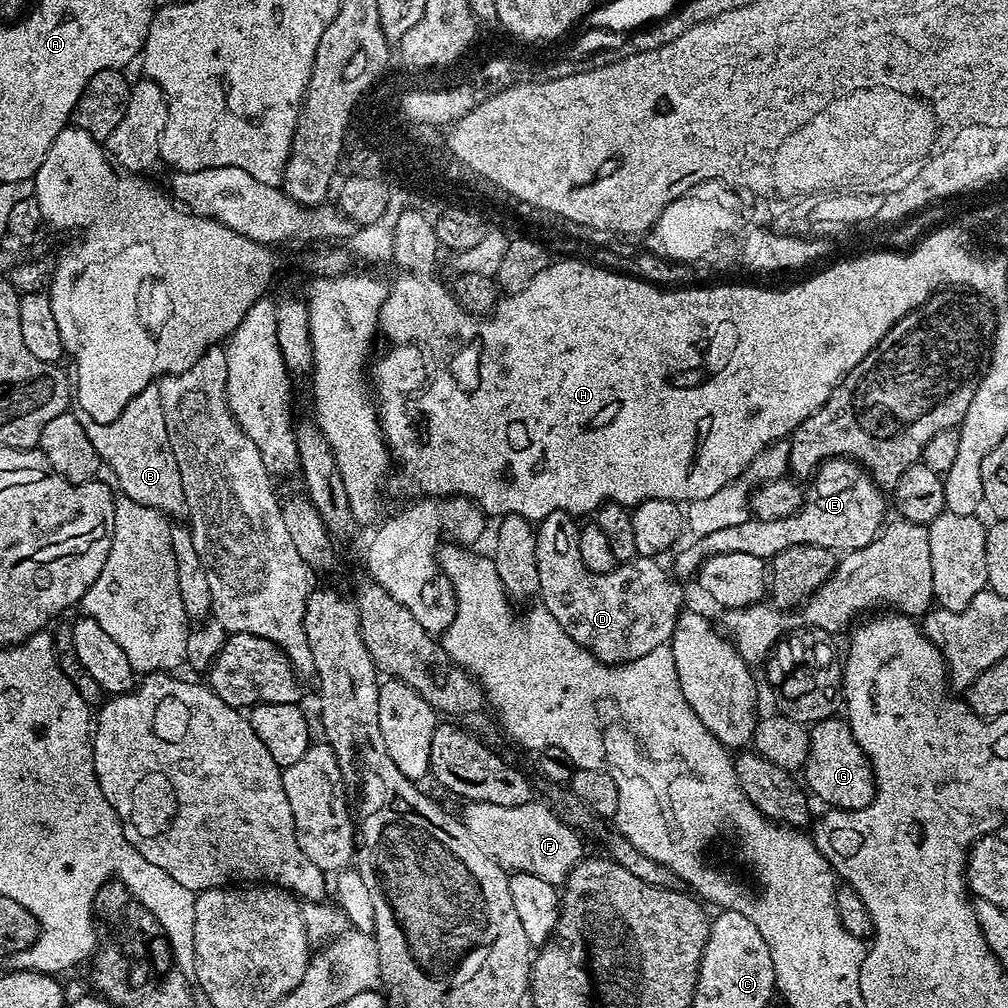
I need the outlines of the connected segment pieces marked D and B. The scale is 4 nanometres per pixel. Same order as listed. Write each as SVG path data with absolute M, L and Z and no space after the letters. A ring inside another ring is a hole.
M571 512L546 514L546 518L539 521L536 534L540 583L538 600L542 607L554 614L554 618L558 618L558 626L562 626L562 630L566 630L570 638L574 638L588 652L593 652L603 664L625 664L642 658L642 654L650 654L650 650L658 646L668 644L685 607L681 581L673 578L670 572L668 577L668 572L659 564L659 559L640 555L633 560L617 563L610 574L594 574L586 570L586 566L582 566L582 554L578 554L579 533L580 524Z
M149 382L135 395L109 424L86 414L80 416L80 421L86 434L90 434L90 442L94 442L94 450L98 450L101 461L112 467L116 475L115 487L120 487L119 491L134 502L176 518L186 508L182 474L178 474L178 462L174 462L174 450L166 430L166 414L162 414L160 390L155 383Z

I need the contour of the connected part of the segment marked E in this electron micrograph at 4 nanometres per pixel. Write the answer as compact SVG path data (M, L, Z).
M838 456L834 460L823 461L811 477L804 493L804 505L788 516L777 516L775 520L749 518L736 526L723 527L713 533L693 539L689 548L684 548L676 556L675 575L695 577L700 571L700 563L714 554L754 554L754 558L771 561L782 550L790 546L822 546L837 553L845 554L866 547L886 524L884 518L885 493L861 464Z

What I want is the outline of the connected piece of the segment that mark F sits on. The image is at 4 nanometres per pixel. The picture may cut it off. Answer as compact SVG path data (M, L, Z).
M473 800L463 805L462 819L474 842L509 873L534 874L557 886L563 885L574 866L582 858L581 833L562 822L547 803L533 802L526 806L494 806L494 802Z

